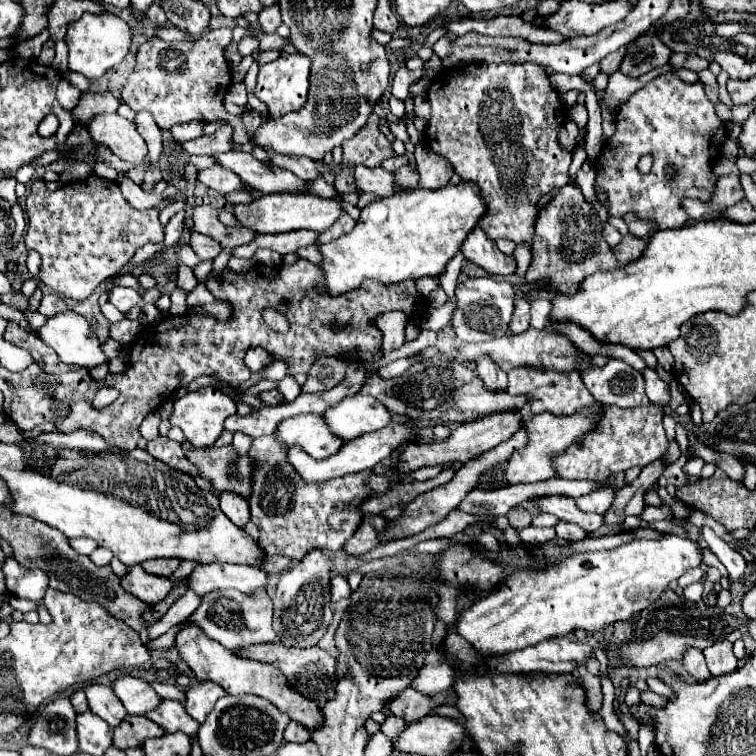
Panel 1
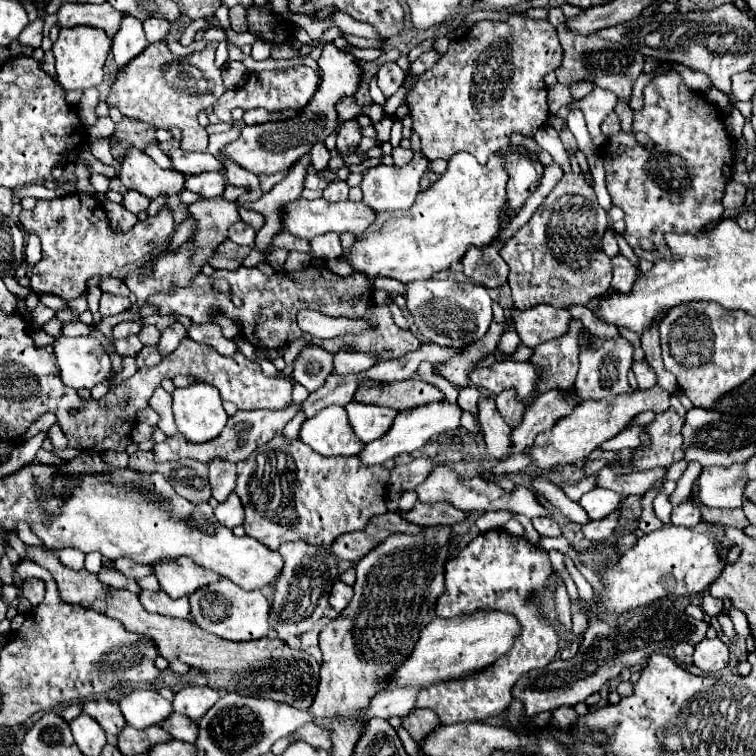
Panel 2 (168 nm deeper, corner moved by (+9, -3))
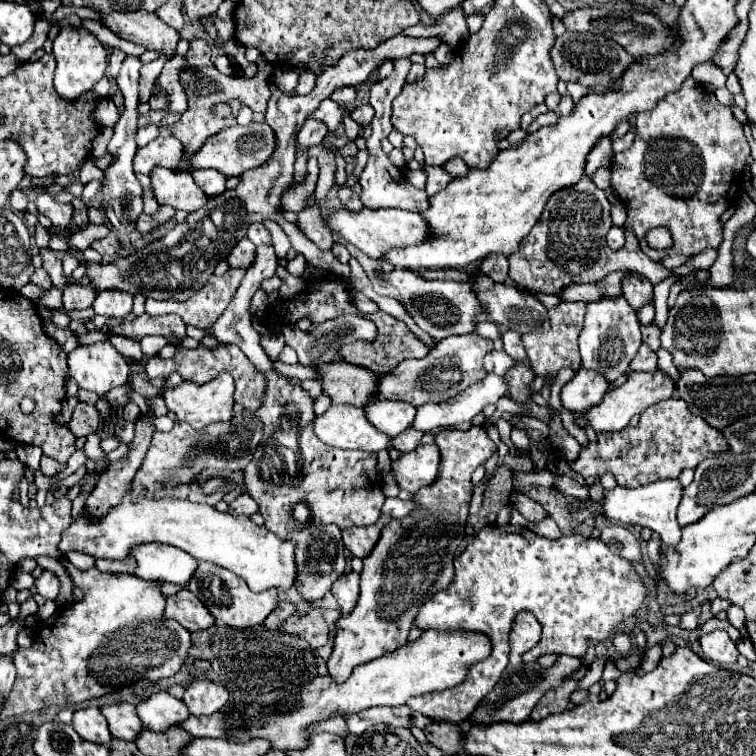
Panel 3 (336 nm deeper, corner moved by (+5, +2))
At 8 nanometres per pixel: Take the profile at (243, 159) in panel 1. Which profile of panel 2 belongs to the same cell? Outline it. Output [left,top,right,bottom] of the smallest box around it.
[171,150,225,174]

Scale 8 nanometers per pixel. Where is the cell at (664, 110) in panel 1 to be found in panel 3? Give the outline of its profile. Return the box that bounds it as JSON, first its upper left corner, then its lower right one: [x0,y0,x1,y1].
[611,77,749,261]

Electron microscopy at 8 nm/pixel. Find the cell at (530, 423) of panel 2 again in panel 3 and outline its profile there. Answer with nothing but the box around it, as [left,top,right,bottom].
[561,367,609,411]

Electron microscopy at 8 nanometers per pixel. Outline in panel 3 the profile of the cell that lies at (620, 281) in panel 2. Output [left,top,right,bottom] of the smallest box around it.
[623,273,653,311]

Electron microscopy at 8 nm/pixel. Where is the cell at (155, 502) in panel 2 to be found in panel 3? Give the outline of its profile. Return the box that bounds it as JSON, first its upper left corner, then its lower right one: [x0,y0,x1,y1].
[59,493,297,593]

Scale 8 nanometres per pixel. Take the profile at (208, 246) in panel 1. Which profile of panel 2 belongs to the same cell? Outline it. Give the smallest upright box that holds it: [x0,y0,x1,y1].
[209,240,251,270]

